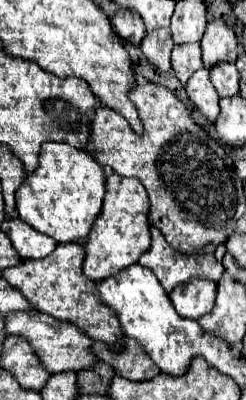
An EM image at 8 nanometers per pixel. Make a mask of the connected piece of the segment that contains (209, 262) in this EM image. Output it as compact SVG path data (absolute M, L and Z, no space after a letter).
M152 228L152 248L140 258L140 264L150 268L166 292L172 292L178 284L184 284L192 276L208 276L210 280L220 280L224 266L214 258L214 254L188 256L176 252L162 236L158 228Z

